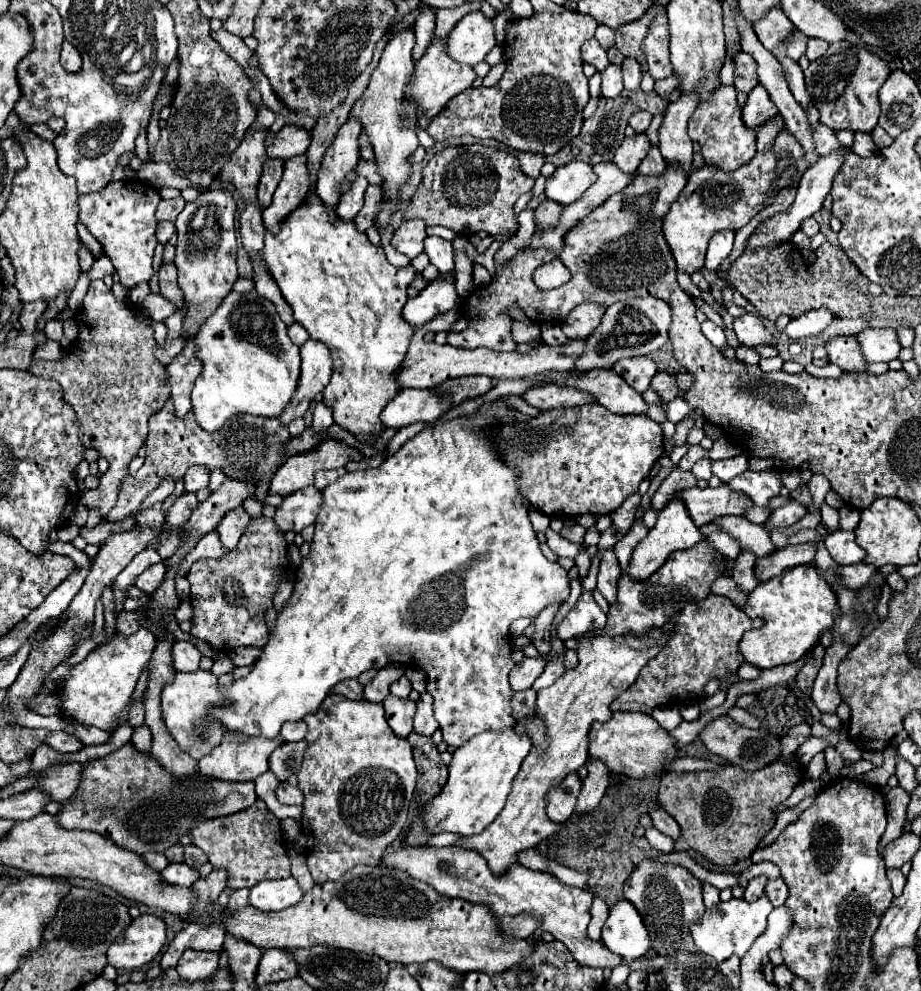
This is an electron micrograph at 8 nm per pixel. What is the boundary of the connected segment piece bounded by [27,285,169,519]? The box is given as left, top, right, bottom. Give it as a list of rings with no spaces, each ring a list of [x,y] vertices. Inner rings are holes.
[[[89,285],[85,301],[77,317],[73,317],[79,327],[75,345],[65,349],[65,355],[57,361],[33,357],[27,371],[37,377],[55,379],[61,385],[65,403],[71,405],[81,423],[79,435],[83,447],[95,449],[111,463],[109,473],[101,475],[99,487],[81,493],[81,503],[97,507],[105,519],[117,503],[119,483],[127,475],[129,461],[145,443],[149,417],[165,405],[165,399],[169,399],[169,387],[165,367],[153,357],[157,345],[153,329],[139,321],[139,307],[131,301],[117,301],[109,287],[101,287],[101,295],[107,301],[91,301]]]

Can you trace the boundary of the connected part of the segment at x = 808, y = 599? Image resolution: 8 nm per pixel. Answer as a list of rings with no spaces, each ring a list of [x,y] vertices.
[[[799,565],[785,569],[781,575],[761,581],[743,607],[749,617],[765,619],[761,629],[751,629],[739,641],[743,659],[759,669],[787,665],[801,659],[809,649],[819,643],[821,633],[833,627],[833,617],[839,613],[835,593],[817,575],[811,565]]]

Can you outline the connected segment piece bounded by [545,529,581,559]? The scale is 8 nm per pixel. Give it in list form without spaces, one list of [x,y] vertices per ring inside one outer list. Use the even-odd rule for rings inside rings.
[[[547,529],[545,537],[547,537],[547,545],[551,547],[551,551],[555,555],[559,555],[559,557],[571,557],[571,559],[575,559],[577,553],[581,551],[581,543],[573,543],[573,541],[561,537],[559,533],[555,533],[553,529]]]

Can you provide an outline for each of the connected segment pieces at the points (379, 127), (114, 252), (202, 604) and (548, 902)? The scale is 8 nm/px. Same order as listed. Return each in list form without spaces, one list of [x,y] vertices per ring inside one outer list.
[[[413,25],[397,31],[391,41],[387,43],[379,65],[375,67],[369,87],[365,89],[365,93],[361,95],[361,99],[357,99],[351,115],[355,115],[361,123],[363,129],[367,131],[375,155],[377,155],[377,167],[379,167],[379,175],[383,177],[383,189],[385,189],[385,197],[393,197],[397,195],[399,187],[407,183],[407,179],[411,177],[411,165],[407,163],[407,157],[415,151],[415,147],[419,145],[417,141],[417,133],[413,127],[399,127],[399,121],[403,117],[413,121],[413,107],[403,103],[403,93],[405,93],[405,85],[409,83],[409,77],[413,73],[413,47],[415,47],[415,31]]]
[[[113,181],[97,193],[79,195],[79,221],[89,229],[89,233],[103,245],[105,253],[111,257],[113,267],[119,273],[119,281],[131,289],[141,281],[149,281],[153,275],[151,259],[155,241],[155,209],[161,195],[155,187],[139,181]]]
[[[265,515],[253,517],[233,553],[227,553],[221,559],[199,559],[187,573],[193,599],[191,635],[223,653],[231,653],[239,645],[263,647],[269,631],[263,615],[265,609],[273,605],[273,593],[277,591],[277,583],[287,565],[285,533],[277,529],[273,519]]]
[[[427,845],[405,847],[401,851],[383,855],[381,865],[407,871],[413,879],[433,885],[445,897],[461,897],[469,903],[485,905],[497,917],[531,913],[541,919],[539,929],[549,931],[557,941],[565,943],[567,949],[573,953],[573,957],[581,965],[613,969],[621,963],[621,959],[617,955],[613,955],[609,949],[605,949],[603,943],[587,939],[589,907],[593,901],[593,895],[587,889],[567,887],[549,873],[531,871],[519,863],[513,863],[503,875],[495,875],[495,873],[491,873],[485,859],[481,859],[481,855],[477,851],[463,849],[457,845],[453,845],[453,847],[427,847]]]

